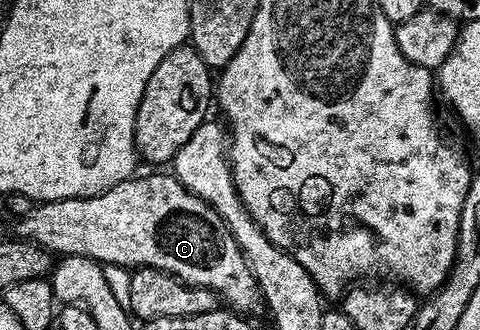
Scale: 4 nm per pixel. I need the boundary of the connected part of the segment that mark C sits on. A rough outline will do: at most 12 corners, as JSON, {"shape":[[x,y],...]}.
{"shape":[[176,176],[47,200],[16,235],[262,311],[227,222]]}

